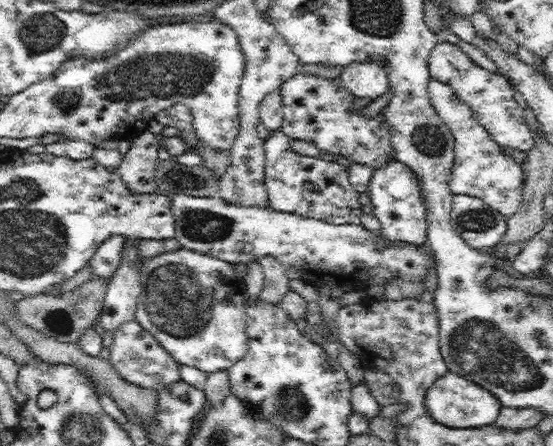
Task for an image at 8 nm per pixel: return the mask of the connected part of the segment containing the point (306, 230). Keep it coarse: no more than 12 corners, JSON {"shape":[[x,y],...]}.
{"shape":[[170,198],[182,248],[366,291],[426,281],[432,249],[362,224]]}

